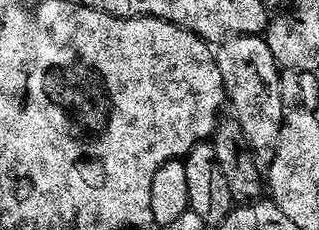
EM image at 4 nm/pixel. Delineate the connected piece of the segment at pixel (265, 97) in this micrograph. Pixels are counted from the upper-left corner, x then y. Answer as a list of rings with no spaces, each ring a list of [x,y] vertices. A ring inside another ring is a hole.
[[[236,36],[228,38],[218,47],[215,59],[221,68],[223,91],[234,121],[241,124],[241,132],[245,132],[245,140],[249,140],[249,148],[255,153],[260,167],[270,166],[277,140],[281,132],[285,107],[279,91],[280,66],[273,60],[273,52],[269,52],[269,44],[263,36]]]

